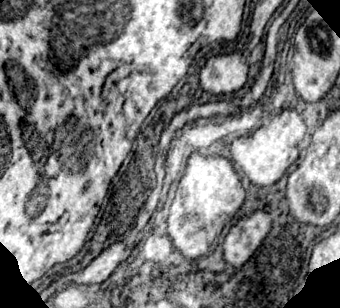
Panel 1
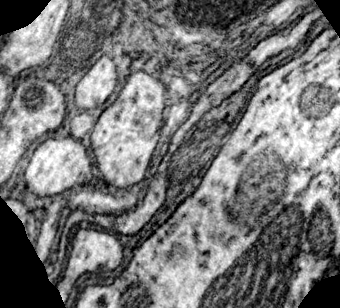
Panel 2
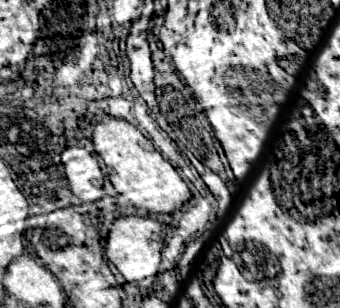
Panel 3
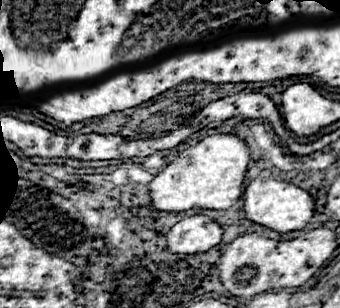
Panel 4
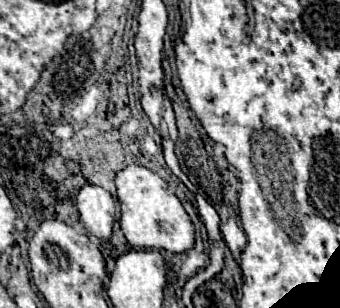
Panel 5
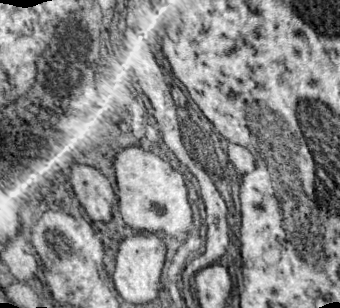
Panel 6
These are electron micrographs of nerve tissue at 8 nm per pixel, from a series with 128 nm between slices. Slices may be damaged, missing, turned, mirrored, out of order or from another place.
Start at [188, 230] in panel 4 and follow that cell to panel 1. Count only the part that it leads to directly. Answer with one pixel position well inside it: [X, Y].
[241, 241]

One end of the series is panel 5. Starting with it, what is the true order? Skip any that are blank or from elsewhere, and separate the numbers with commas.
5, 6, 4, 2, 3, 1

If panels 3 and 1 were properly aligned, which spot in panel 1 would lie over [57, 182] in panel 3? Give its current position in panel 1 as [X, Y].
[273, 237]

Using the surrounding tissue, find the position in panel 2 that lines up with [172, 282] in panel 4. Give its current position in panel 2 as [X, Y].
[78, 47]

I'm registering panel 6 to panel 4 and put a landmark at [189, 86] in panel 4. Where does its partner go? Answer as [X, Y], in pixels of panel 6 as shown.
[227, 153]

